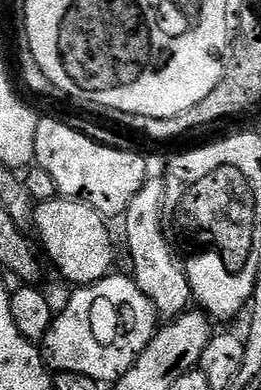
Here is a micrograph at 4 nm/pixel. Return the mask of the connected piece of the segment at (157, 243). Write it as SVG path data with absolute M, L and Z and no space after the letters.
M147 186L144 188L141 188L141 190L136 193L134 196L134 201L130 204L130 207L126 209L124 216L125 219L130 219L130 221L125 221L124 228L127 233L134 232L131 234L130 238L128 236L128 244L130 240L130 260L132 263L134 263L134 272L132 271L132 278L134 279L135 282L138 283L140 286L140 290L144 293L145 296L149 298L150 301L154 304L154 311L158 314L159 317L162 318L173 318L189 309L192 304L192 293L190 290L189 282L186 281L186 274L183 268L183 265L180 263L179 257L176 255L174 257L174 252L172 249L170 249L170 244L168 241L166 241L166 236L164 233L162 233L162 214L159 211L160 204L162 202L161 198L157 196L156 193L153 192L152 190L153 187Z

